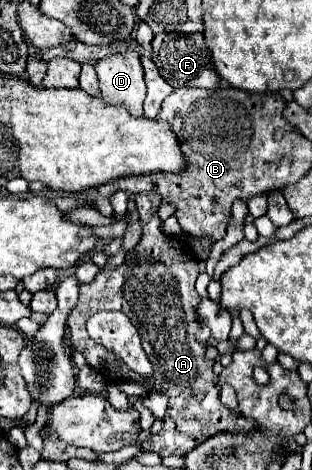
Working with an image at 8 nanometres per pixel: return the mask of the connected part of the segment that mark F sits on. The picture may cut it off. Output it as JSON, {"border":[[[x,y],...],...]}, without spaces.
{"border":[[[163,32],[157,34],[151,42],[153,62],[159,68],[159,74],[173,86],[193,86],[193,88],[217,88],[219,76],[213,70],[209,52],[203,42],[203,34],[181,34],[181,32]]]}

